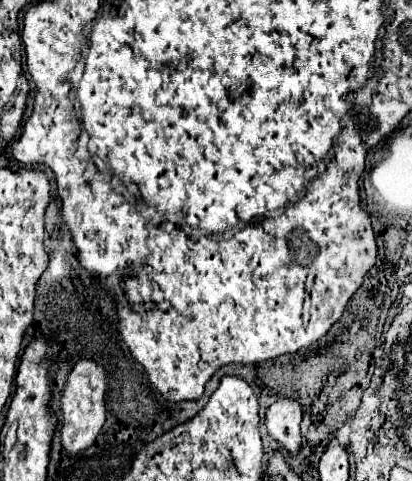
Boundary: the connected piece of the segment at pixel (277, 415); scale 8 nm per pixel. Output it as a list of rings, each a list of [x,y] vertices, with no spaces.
[[[279,400],[267,408],[267,432],[291,454],[297,456],[301,448],[301,406],[295,400]]]

